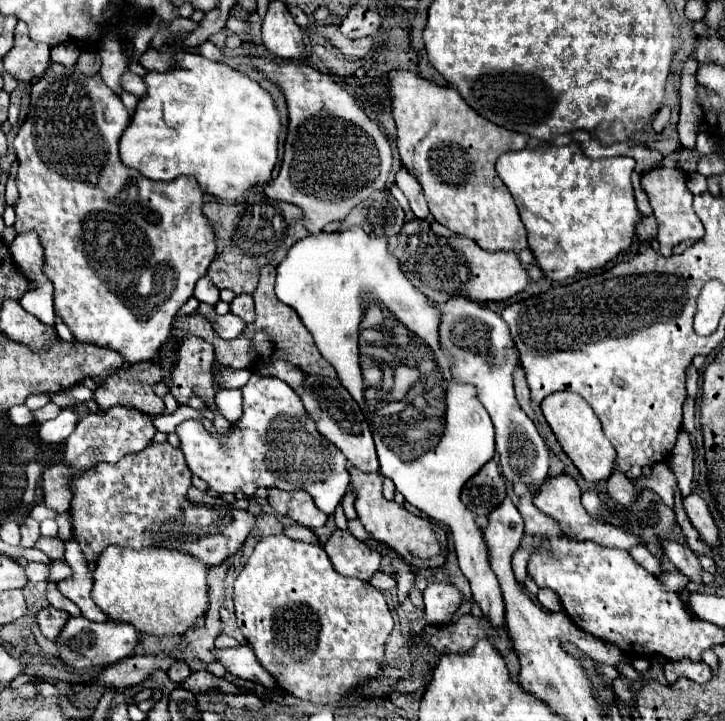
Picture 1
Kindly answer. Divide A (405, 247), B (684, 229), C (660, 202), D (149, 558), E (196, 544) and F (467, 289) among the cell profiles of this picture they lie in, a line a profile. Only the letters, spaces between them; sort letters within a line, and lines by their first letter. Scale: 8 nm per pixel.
A F
B C
D
E

